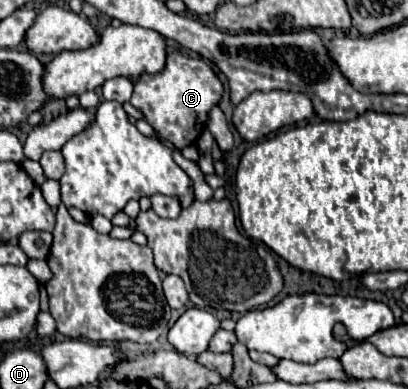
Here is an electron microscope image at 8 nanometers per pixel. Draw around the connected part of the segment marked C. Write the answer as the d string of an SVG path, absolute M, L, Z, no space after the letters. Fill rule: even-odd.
M180 52L168 54L166 68L158 74L142 74L134 82L130 104L144 114L144 120L178 150L196 144L198 136L206 128L210 110L220 102L224 86L214 70L200 58L190 58Z

